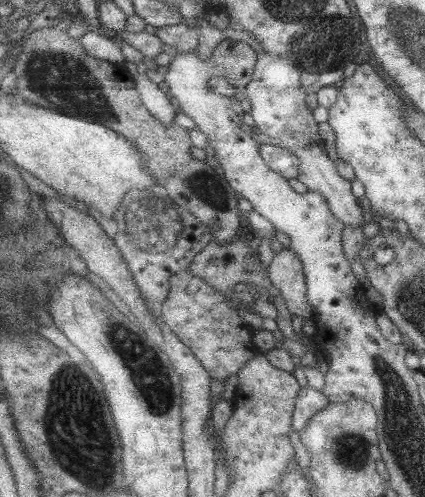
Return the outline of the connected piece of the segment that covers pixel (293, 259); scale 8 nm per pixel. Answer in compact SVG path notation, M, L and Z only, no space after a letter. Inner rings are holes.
M291 250L274 253L267 268L268 280L284 299L287 310L303 320L310 320L314 308L306 301L305 276L298 256Z

